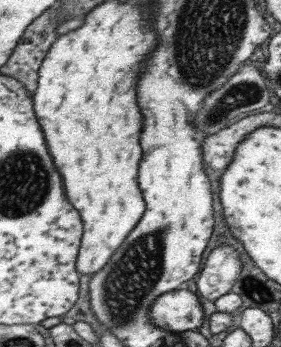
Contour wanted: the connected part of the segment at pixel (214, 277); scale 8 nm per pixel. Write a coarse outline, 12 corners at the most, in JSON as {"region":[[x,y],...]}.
{"region":[[231,245],[207,255],[196,290],[209,301],[230,291],[241,271]]}

